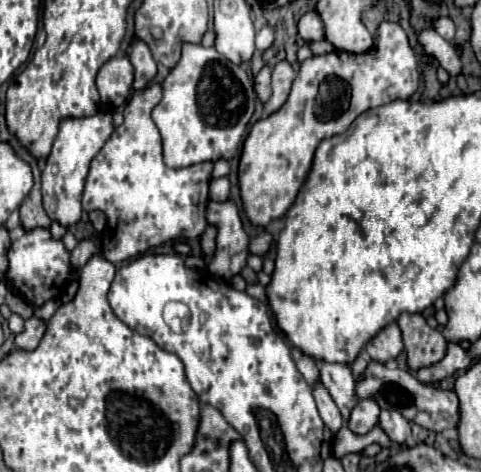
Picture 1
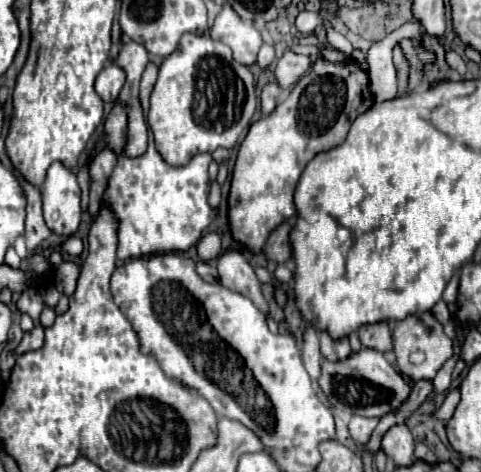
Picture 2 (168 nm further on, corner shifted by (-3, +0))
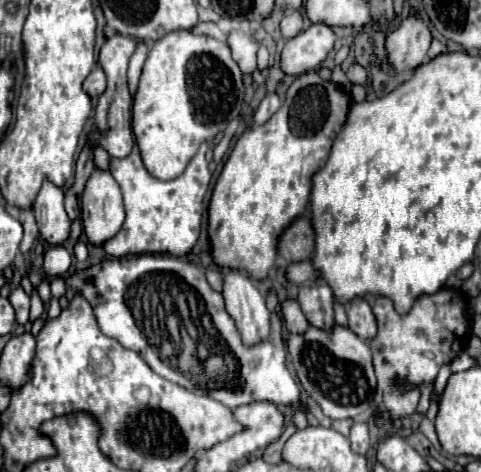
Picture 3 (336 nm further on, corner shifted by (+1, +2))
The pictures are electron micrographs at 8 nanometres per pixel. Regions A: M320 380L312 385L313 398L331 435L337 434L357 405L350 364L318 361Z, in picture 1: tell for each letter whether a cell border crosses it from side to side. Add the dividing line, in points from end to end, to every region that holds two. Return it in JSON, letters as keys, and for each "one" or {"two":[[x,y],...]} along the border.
{"A":{"two":[[319,380],[330,394],[345,420]]}}

